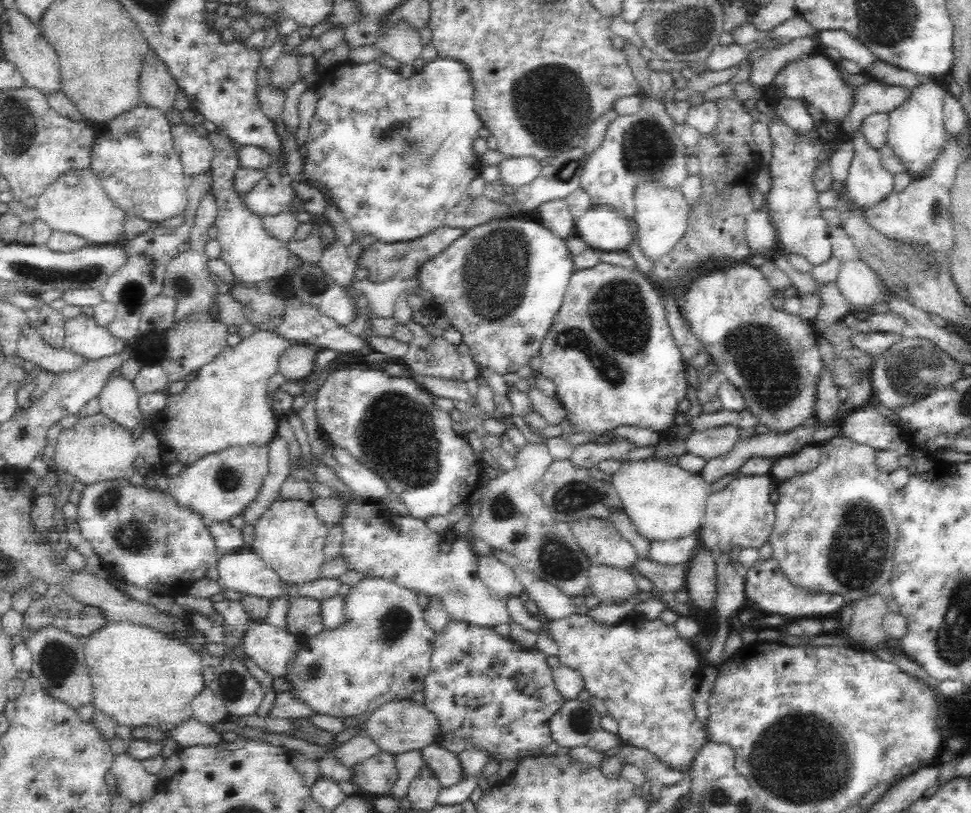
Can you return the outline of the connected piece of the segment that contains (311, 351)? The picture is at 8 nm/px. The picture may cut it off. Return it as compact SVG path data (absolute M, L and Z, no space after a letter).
M288 343L277 358L277 372L286 380L302 380L316 368L319 349L302 343Z

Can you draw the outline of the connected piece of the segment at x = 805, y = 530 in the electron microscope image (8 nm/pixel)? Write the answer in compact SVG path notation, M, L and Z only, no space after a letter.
M832 436L818 444L821 458L814 470L808 472L796 472L794 476L779 480L777 487L773 489L778 492L778 500L774 503L774 524L769 538L769 544L773 551L773 559L778 565L778 570L788 584L791 584L797 590L804 592L820 592L842 596L850 602L857 601L886 589L889 584L889 578L892 572L893 554L896 549L898 536L898 523L896 517L891 511L891 496L894 496L896 488L891 484L890 476L886 471L882 471L875 464L876 449L857 444L844 436Z

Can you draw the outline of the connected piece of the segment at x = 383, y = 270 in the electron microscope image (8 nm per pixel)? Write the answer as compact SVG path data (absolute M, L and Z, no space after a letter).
M442 225L428 234L417 236L415 239L400 241L397 243L383 243L377 241L364 249L358 264L368 268L370 281L381 281L387 278L408 278L416 272L419 264L428 257L434 256L434 253L446 248L446 245L452 244L454 240L466 234L467 228Z

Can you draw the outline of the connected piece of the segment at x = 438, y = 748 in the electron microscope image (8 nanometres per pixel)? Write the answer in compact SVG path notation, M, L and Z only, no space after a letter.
M438 743L422 748L424 764L434 770L442 786L456 784L464 778L464 766L458 753Z

